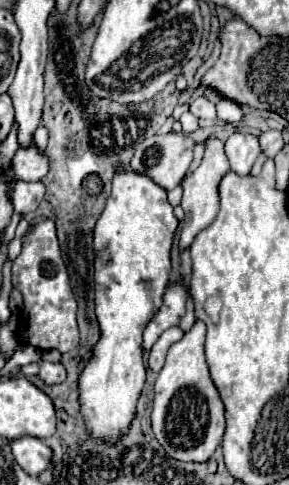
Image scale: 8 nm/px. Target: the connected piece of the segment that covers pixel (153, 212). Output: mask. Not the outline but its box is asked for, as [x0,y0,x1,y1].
[79,170,177,444]

